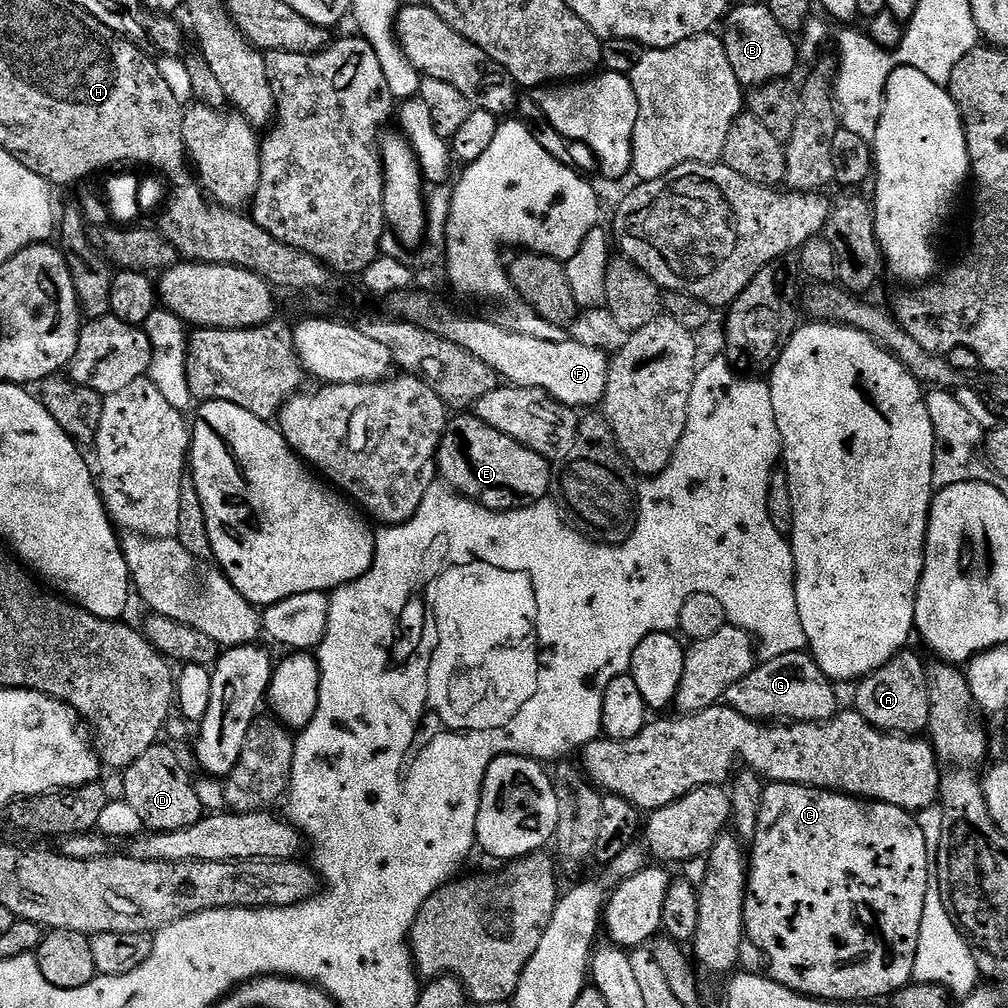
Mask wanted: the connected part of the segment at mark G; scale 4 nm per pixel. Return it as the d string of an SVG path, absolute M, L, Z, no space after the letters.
M807 651L782 654L773 660L764 660L761 665L742 681L743 686L735 689L735 707L756 718L783 718L806 724L831 720L836 715L838 705L833 681L822 674Z

